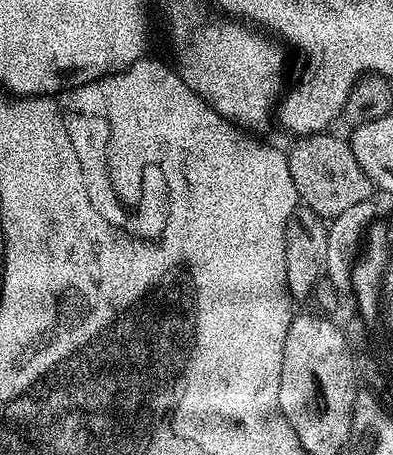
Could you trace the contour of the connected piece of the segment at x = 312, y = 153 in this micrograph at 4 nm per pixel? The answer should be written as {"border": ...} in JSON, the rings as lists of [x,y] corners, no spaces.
{"border":[[[331,136],[300,140],[287,153],[289,175],[293,175],[293,187],[297,187],[300,202],[324,219],[340,217],[358,205],[368,204],[373,194],[372,183],[361,171],[361,163],[357,163],[350,144],[344,138],[342,141]]]}

